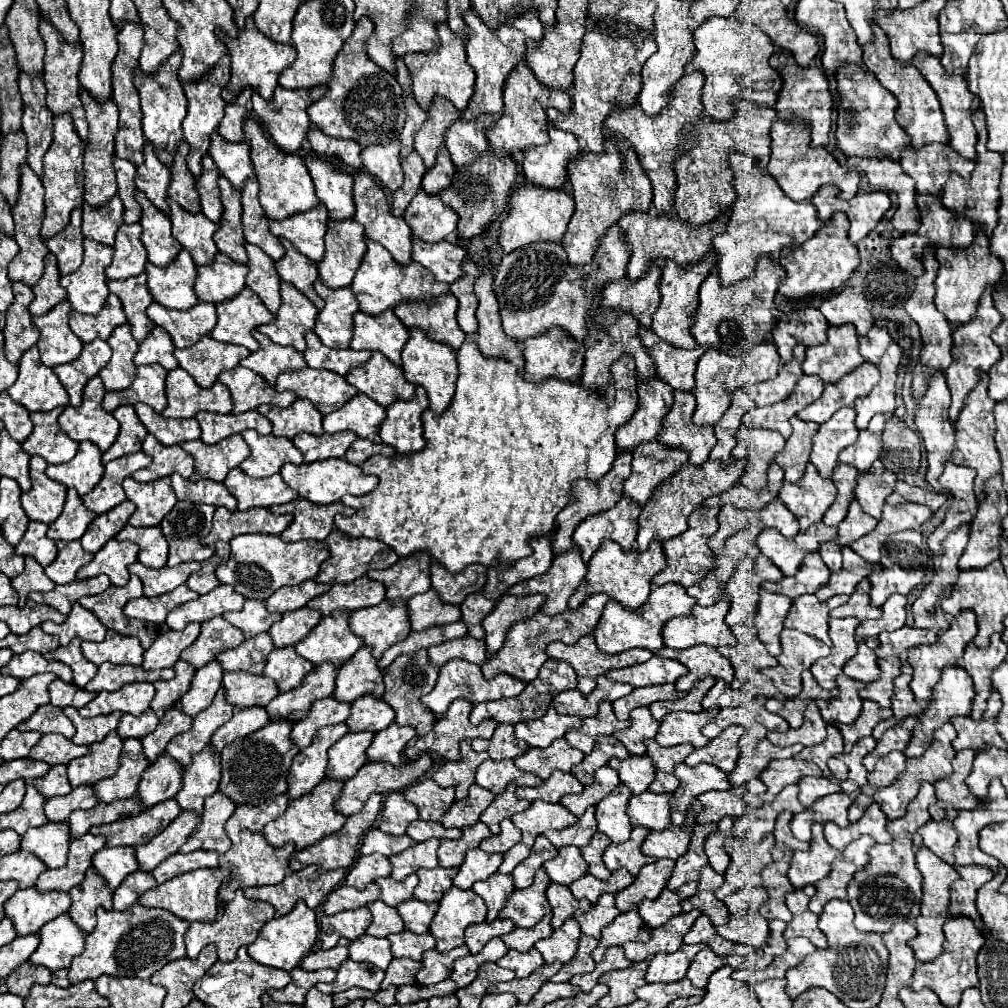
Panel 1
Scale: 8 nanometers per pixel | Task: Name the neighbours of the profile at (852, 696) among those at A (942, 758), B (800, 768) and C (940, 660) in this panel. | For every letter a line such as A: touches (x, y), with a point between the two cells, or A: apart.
A: apart
B: apart
C: apart

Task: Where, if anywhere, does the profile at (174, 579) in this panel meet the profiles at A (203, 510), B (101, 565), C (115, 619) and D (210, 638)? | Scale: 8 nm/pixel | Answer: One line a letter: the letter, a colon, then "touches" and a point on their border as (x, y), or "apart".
A: touches (183, 563)
B: touches (129, 565)
C: touches (139, 580)
D: apart

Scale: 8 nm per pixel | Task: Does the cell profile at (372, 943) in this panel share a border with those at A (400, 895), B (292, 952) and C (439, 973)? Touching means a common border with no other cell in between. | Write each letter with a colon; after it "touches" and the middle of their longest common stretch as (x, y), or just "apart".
A: apart
B: apart
C: apart

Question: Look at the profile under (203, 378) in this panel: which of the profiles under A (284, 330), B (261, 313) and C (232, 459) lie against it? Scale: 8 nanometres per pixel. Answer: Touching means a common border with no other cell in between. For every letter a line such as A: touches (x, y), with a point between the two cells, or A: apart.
A: apart
B: touches (224, 341)
C: apart

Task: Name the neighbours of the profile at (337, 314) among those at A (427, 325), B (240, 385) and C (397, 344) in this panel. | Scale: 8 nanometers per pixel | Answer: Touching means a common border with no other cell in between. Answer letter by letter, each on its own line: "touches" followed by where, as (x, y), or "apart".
A: apart
B: apart
C: touches (352, 328)

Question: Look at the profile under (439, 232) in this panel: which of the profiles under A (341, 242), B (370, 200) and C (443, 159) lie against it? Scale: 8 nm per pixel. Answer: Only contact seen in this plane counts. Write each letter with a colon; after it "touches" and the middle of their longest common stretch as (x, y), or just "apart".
A: apart
B: touches (408, 226)
C: touches (428, 194)

